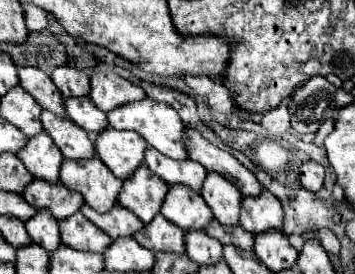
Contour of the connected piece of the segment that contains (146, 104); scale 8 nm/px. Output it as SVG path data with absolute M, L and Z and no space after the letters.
M144 98L140 102L130 102L118 110L112 110L108 116L110 128L114 130L134 130L138 132L152 148L156 148L160 154L166 154L168 158L174 160L186 160L186 146L184 146L184 136L186 136L186 126L182 124L178 112L162 102Z

